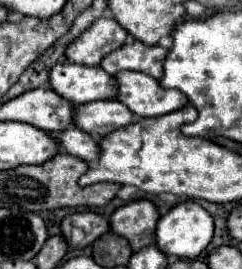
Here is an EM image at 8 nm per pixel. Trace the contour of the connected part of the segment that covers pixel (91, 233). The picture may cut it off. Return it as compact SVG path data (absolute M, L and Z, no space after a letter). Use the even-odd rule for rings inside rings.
M76 212L76 214L68 214L64 216L64 220L60 222L60 230L62 230L62 236L68 240L70 238L70 232L72 232L72 226L78 226L84 230L84 240L80 244L80 248L84 246L90 246L96 238L100 238L110 226L108 226L108 220L102 218L100 214L96 212Z

